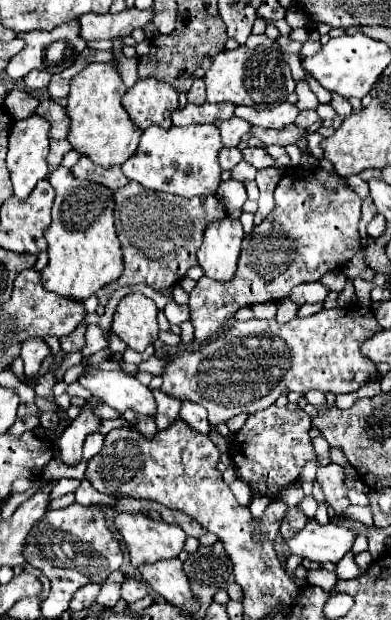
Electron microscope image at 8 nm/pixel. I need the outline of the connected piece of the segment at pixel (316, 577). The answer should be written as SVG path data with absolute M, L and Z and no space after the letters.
M326 569L309 570L307 573L307 581L310 585L321 587L322 579L338 579L334 571L326 571Z

